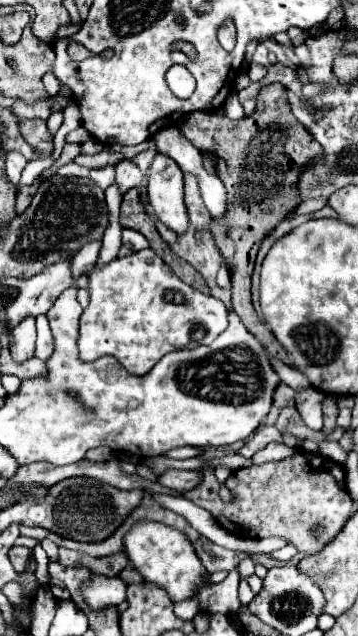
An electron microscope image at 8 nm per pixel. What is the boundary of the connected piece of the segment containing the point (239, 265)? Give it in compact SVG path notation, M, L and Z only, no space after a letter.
M271 83L261 87L257 95L257 107L249 117L239 121L231 121L227 117L215 113L189 113L181 131L199 151L215 151L217 153L217 175L227 187L229 211L223 221L213 221L211 231L219 245L219 251L233 273L233 309L245 323L247 331L261 341L271 357L289 363L285 349L279 345L275 335L259 321L253 305L251 305L251 273L255 255L261 239L291 213L297 205L295 181L299 169L319 157L321 147L311 137L311 133L293 117L285 87L279 83Z

